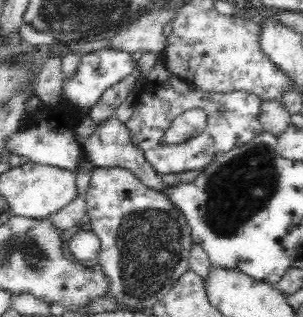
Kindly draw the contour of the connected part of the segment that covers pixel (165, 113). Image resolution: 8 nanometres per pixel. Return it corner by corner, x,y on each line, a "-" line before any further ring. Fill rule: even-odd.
146,83
138,96
134,114
125,124
132,133
134,144
144,152
147,163
150,163
158,177
162,177
171,173
203,170
216,156
224,155
234,147
240,147
258,137
263,132
259,120
262,105
263,102
252,93
232,91
226,94
212,94
191,87
190,92
182,96
175,93
172,88
164,90
160,85
-
195,108
206,111
208,119
206,129
198,137
192,137
184,143
162,142
172,121
182,113

